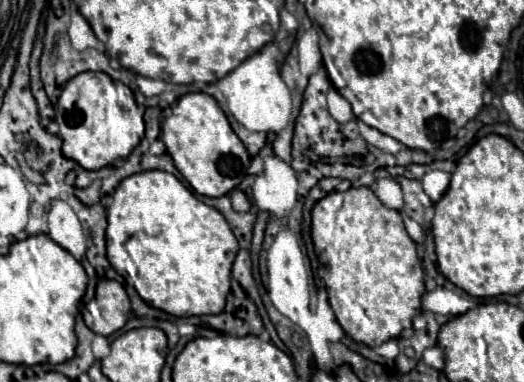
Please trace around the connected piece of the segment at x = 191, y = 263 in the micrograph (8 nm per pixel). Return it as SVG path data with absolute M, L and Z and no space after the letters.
M146 170L124 178L114 190L112 206L108 208L106 250L110 266L150 306L172 316L202 316L220 314L224 308L226 294L230 292L232 262L238 252L238 242L226 218L216 208L200 202L174 174L164 170Z

